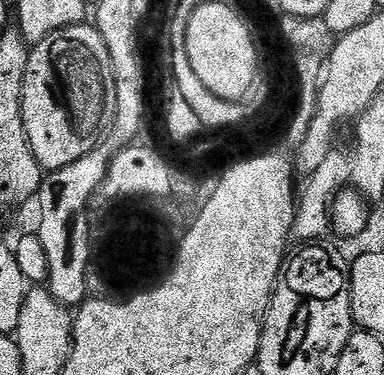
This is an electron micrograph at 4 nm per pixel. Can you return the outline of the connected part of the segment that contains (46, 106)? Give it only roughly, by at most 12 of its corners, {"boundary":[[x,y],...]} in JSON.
{"boundary":[[92,23],[32,45],[23,126],[46,173],[96,148],[115,74]]}

